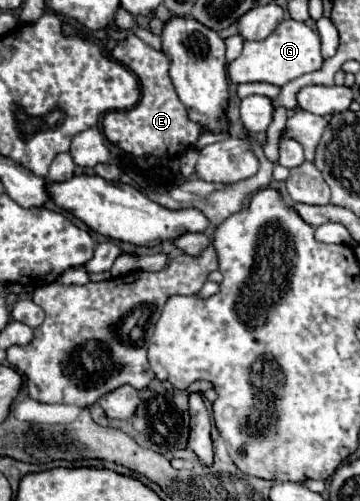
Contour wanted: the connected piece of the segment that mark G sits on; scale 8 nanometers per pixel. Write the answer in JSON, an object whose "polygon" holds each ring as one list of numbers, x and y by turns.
{"polygon":[[285,19,263,43,261,41,245,41,243,53,239,59,227,65,229,79,239,83,271,83,277,87,283,87,285,83,305,75,319,71,323,67,323,55,321,55,321,41,319,35,307,25,293,19]]}

